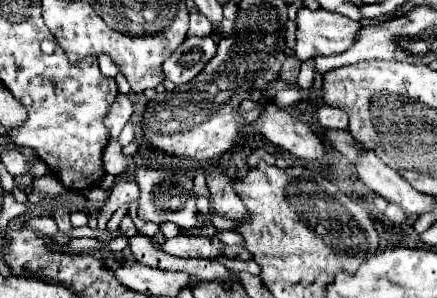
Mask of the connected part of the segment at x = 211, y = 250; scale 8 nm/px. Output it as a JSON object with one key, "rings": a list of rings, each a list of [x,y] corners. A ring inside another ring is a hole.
{"rings":[[[180,234],[172,240],[164,242],[164,252],[172,256],[182,256],[182,258],[210,258],[216,260],[224,256],[224,244],[214,236],[186,236]]]}

